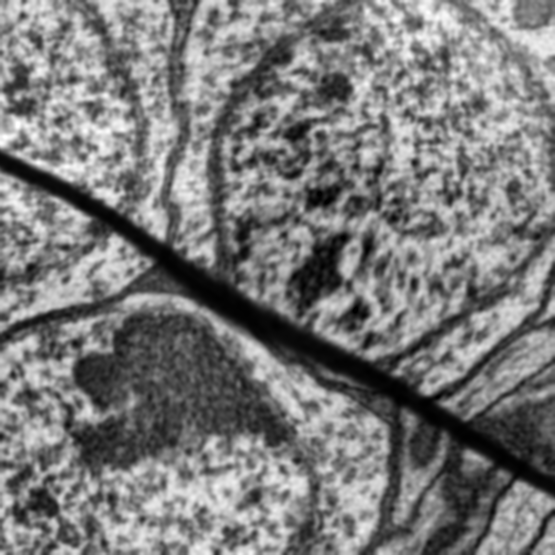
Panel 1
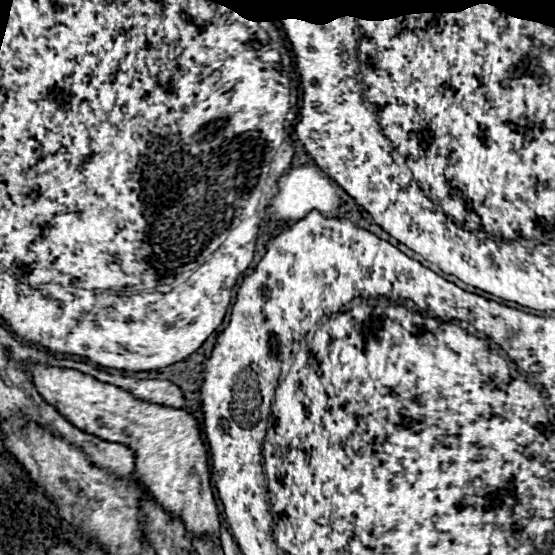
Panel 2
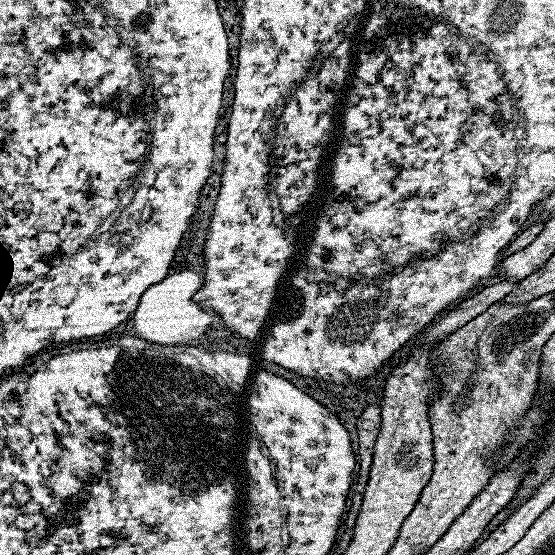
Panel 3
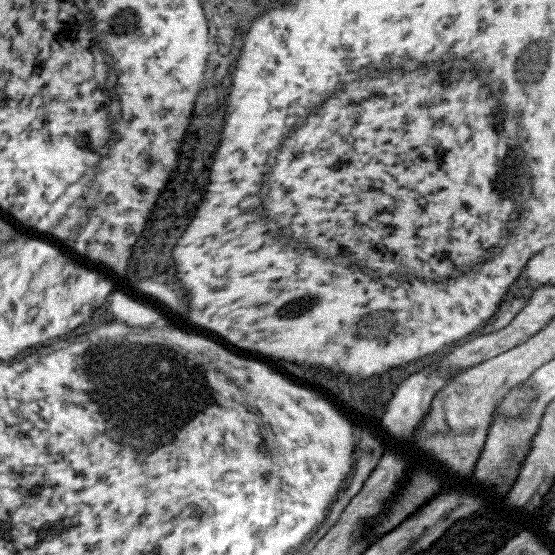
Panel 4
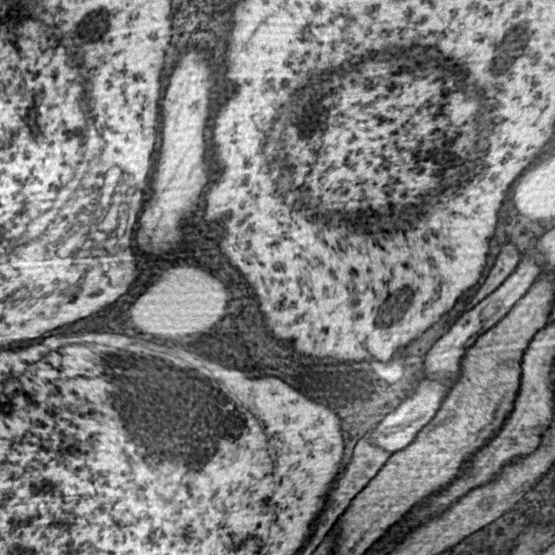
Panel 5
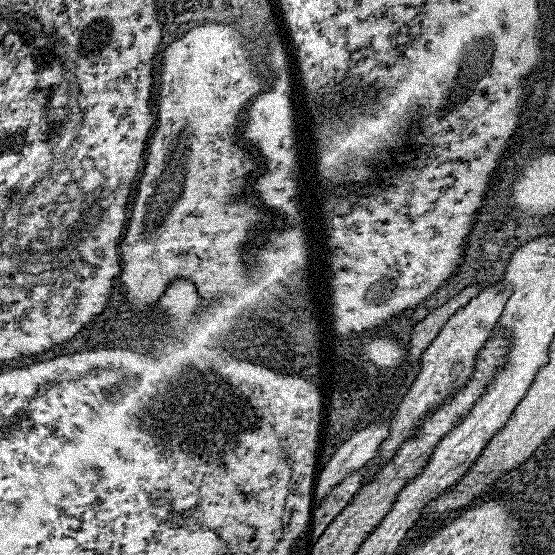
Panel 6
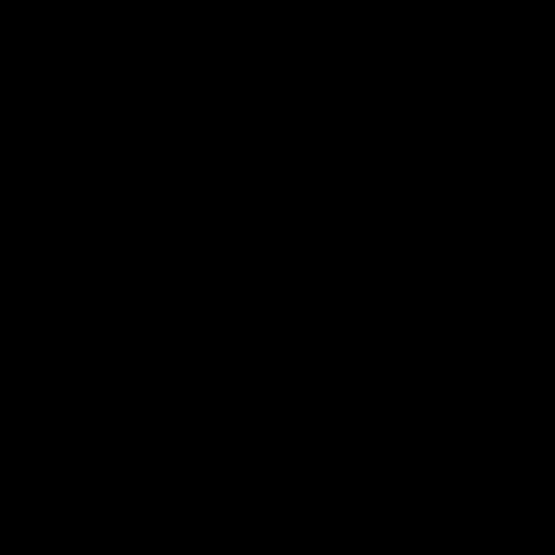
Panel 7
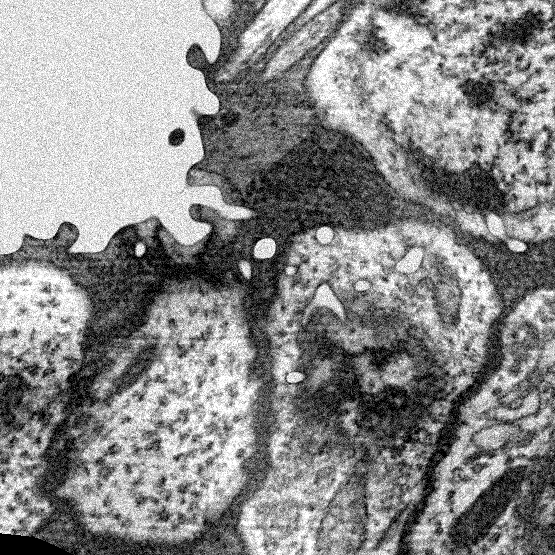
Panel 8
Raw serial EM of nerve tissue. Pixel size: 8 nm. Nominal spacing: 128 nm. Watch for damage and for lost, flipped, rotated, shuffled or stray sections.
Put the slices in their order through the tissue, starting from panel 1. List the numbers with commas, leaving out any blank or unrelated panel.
1, 2, 3, 4, 5, 6, 8

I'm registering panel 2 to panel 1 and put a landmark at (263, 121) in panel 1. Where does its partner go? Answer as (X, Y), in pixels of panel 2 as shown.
(474, 358)

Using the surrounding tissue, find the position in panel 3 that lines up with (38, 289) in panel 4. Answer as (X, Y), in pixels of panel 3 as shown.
(55, 302)

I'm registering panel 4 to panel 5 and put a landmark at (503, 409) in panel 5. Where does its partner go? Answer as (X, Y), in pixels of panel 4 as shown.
(472, 464)

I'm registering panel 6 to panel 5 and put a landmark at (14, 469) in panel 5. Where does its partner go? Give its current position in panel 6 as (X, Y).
(9, 497)

